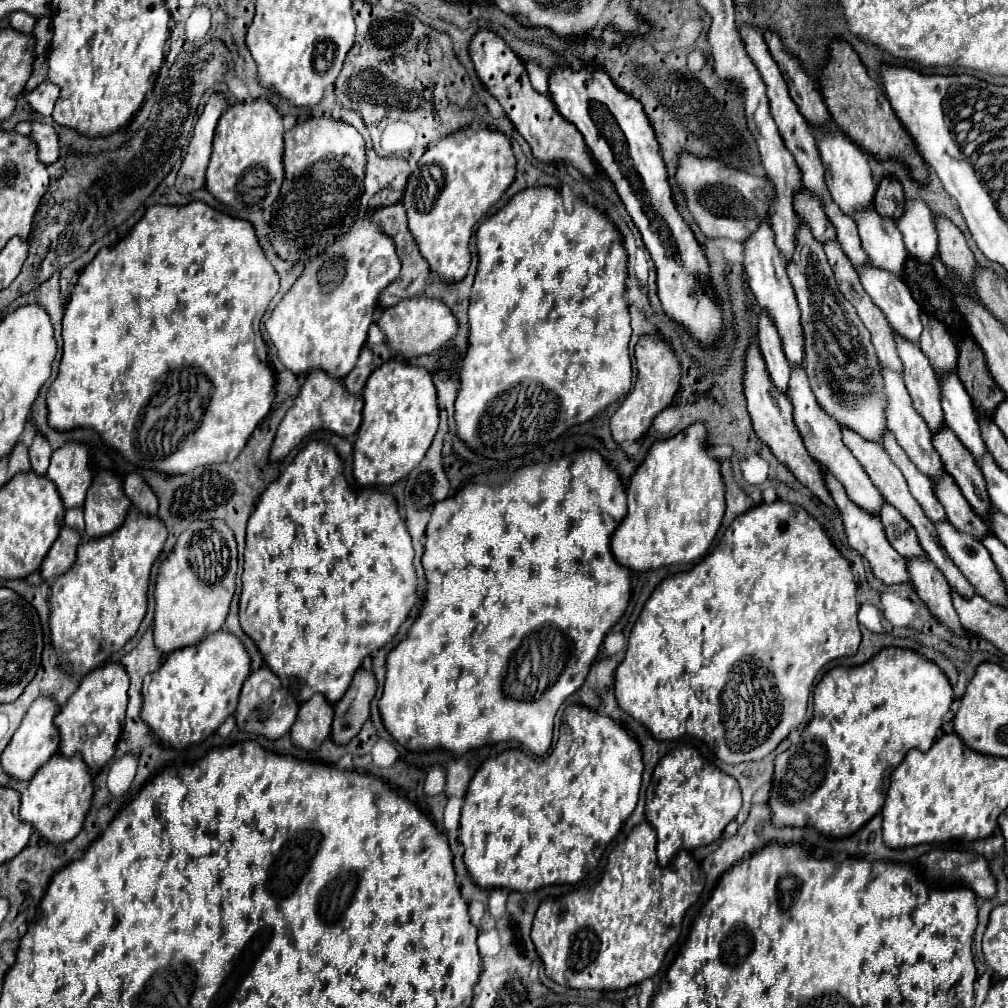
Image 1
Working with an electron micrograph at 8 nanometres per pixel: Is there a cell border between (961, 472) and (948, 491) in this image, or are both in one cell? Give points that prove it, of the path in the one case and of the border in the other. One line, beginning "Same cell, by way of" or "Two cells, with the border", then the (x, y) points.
Two cells, with the border (944, 472), (953, 477), (963, 497), (967, 499), (975, 513), (984, 518)

